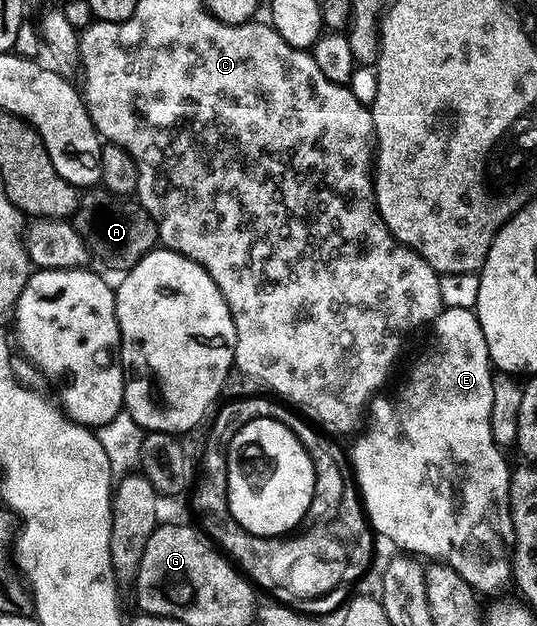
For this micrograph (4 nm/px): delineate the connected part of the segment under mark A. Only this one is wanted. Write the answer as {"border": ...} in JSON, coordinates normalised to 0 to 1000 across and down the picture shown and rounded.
{"border":[[[169,302],[147,319],[147,332],[140,335],[136,345],[136,361],[140,369],[155,382],[155,390],[162,393],[164,403],[177,407],[192,420],[201,420],[207,427],[216,427],[222,436],[235,436],[244,431],[263,411],[270,411],[281,401],[291,399],[296,367],[289,363],[289,350],[270,335],[257,321],[246,321],[236,315],[223,315],[207,310],[197,302]]]}

